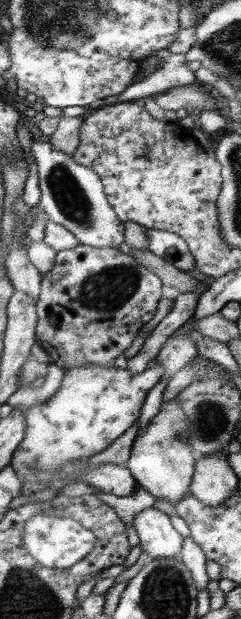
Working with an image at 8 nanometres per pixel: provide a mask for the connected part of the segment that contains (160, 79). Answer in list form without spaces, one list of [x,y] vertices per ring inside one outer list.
[[[168,49],[155,50],[147,57],[164,58],[165,63],[160,69],[148,74],[141,81],[132,82],[118,95],[117,102],[135,101],[138,98],[154,97],[185,84],[197,82],[195,72],[191,71],[185,63],[185,54],[171,53]]]

